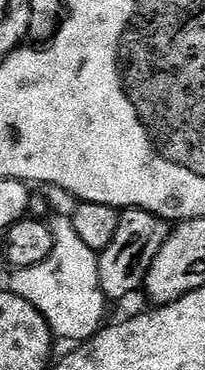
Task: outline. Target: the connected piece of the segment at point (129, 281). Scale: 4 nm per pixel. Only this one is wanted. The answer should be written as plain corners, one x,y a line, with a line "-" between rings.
124,208
120,211
113,242
109,242
109,246
105,246
105,250
98,253
101,290
108,301
123,300
142,289
149,274
149,266
153,266
153,258
157,258
157,250
165,246
171,230
172,225
168,221
149,210

